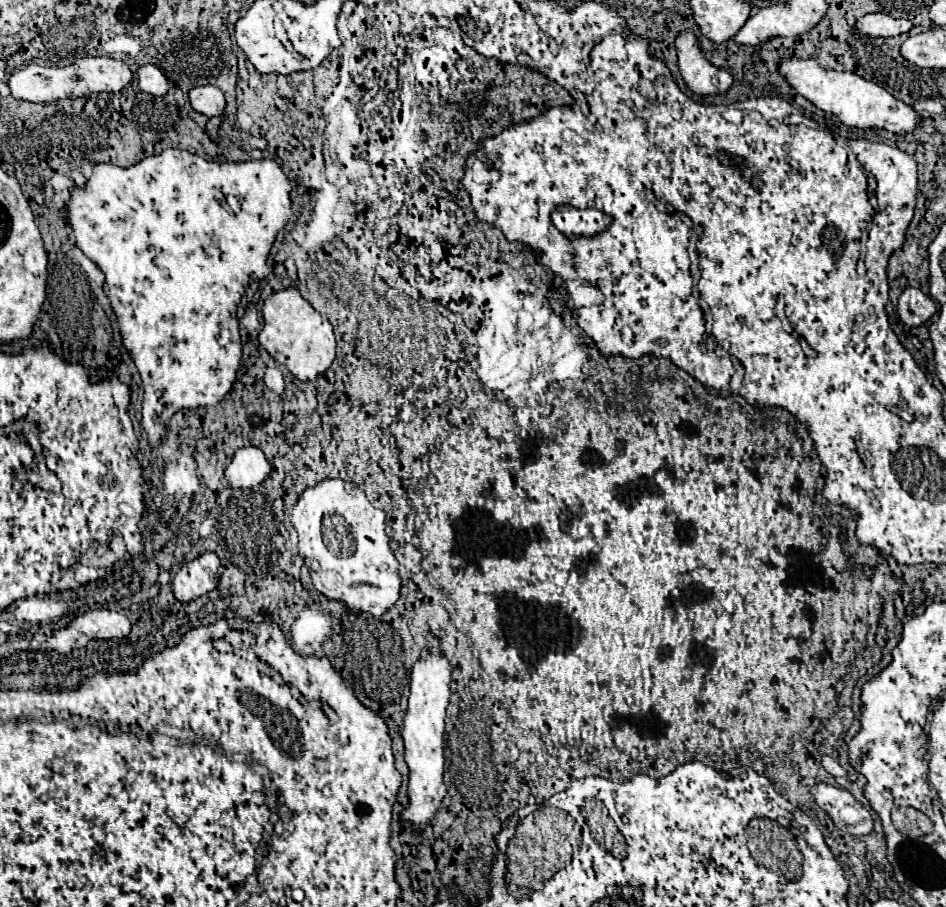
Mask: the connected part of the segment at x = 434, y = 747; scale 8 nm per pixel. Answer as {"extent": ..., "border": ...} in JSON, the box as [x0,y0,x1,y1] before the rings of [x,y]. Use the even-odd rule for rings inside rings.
{"extent":[402,650,452,828],"border":[[[426,650],[424,656],[414,662],[410,674],[408,710],[402,726],[402,738],[406,746],[404,760],[410,768],[410,784],[408,784],[410,804],[402,812],[402,818],[412,828],[424,828],[438,810],[442,798],[446,796],[442,774],[444,774],[444,720],[450,697],[450,686],[448,686],[450,674],[452,674],[450,660],[444,654],[432,650]]]}

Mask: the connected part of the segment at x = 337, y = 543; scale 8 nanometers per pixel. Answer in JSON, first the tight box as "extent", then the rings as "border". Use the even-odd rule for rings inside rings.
{"extent":[290,478,402,616],"border":[[[342,478],[320,480],[298,496],[290,510],[290,520],[298,532],[298,542],[320,542],[298,546],[318,592],[374,616],[382,616],[394,606],[402,584],[398,578],[398,560],[384,532],[386,514],[368,502],[360,486]]]}

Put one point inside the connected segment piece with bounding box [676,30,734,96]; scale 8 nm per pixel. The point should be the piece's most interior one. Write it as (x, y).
(703, 78)

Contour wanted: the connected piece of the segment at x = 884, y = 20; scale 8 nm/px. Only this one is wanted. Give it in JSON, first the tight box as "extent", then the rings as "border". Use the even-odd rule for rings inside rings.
{"extent":[856,12,912,38],"border":[[[874,12],[874,14],[866,14],[864,18],[860,18],[860,22],[856,22],[856,28],[860,34],[868,34],[868,36],[880,36],[880,38],[890,38],[890,36],[900,36],[904,32],[912,30],[912,22],[906,18],[892,18],[884,12]]]}

